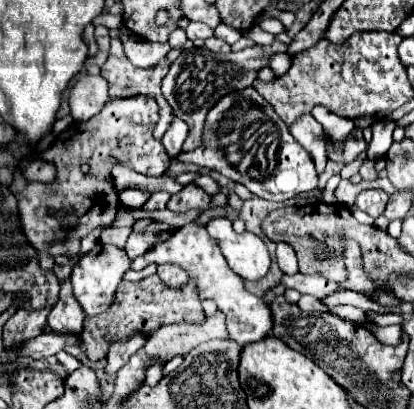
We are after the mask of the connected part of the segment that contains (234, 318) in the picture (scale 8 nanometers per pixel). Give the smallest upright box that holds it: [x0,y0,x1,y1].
[153,223,273,345]

